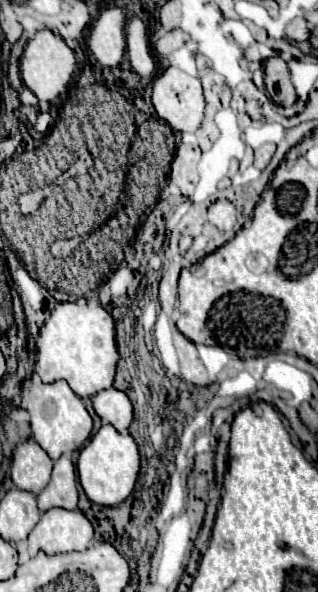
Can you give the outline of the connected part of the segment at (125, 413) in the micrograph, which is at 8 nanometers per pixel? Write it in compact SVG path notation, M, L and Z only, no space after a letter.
M109 388L109 390L97 392L91 400L95 400L93 408L103 422L109 422L117 430L121 430L121 434L127 432L133 420L133 406L125 392L117 388Z

